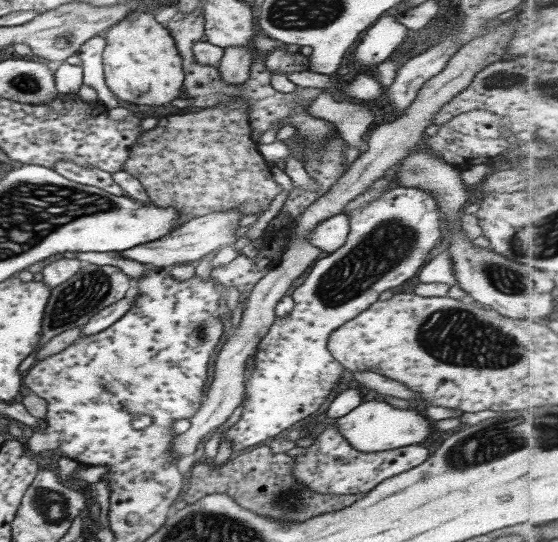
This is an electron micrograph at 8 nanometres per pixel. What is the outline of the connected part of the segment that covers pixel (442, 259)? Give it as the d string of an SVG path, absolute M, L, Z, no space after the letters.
M447 249L433 256L418 270L417 282L448 284L449 288L447 289L447 294L445 294L447 297L461 301L467 300L466 292L459 288L454 277L452 260Z

